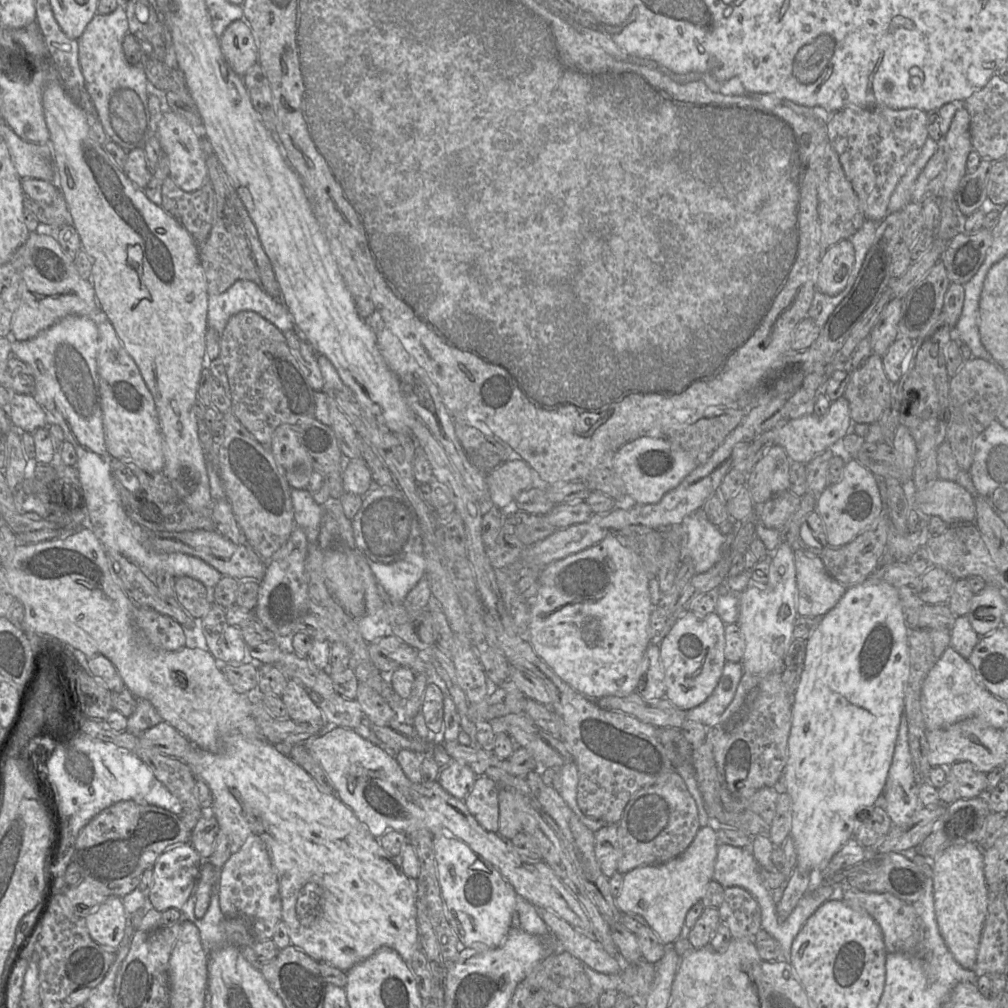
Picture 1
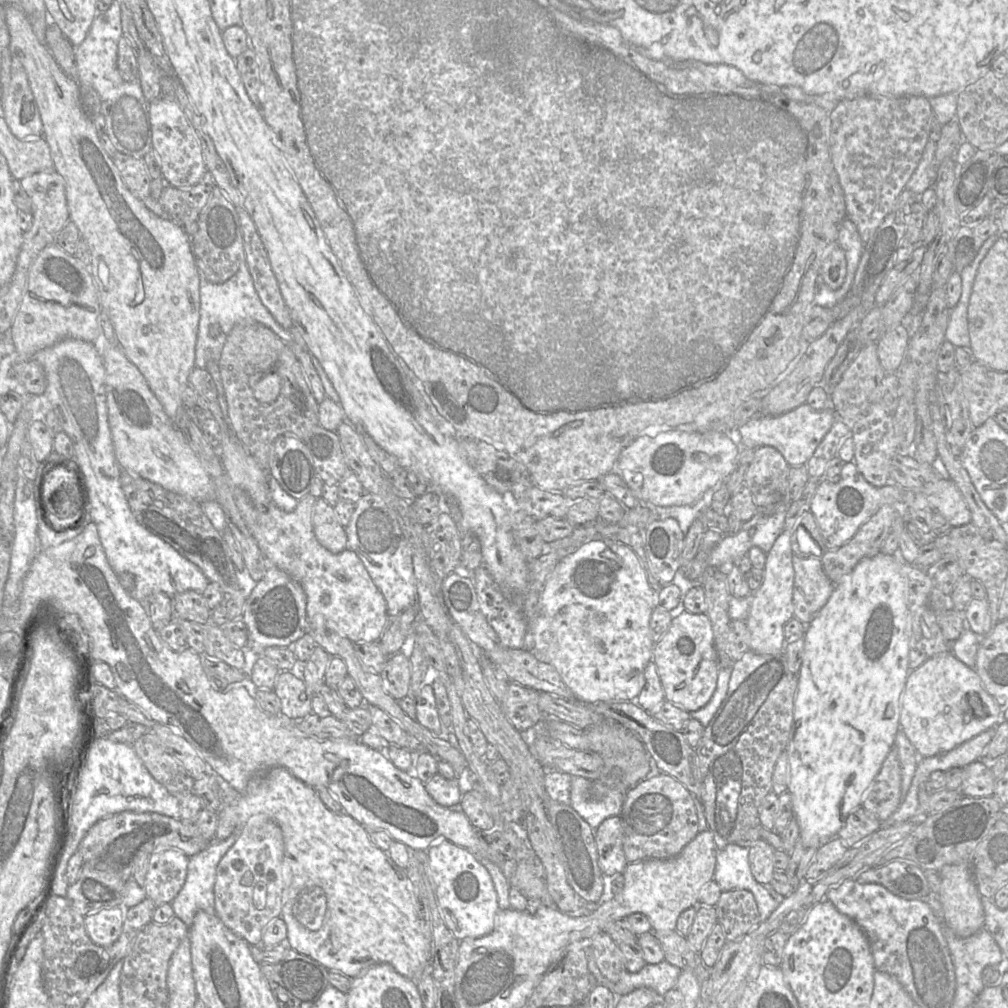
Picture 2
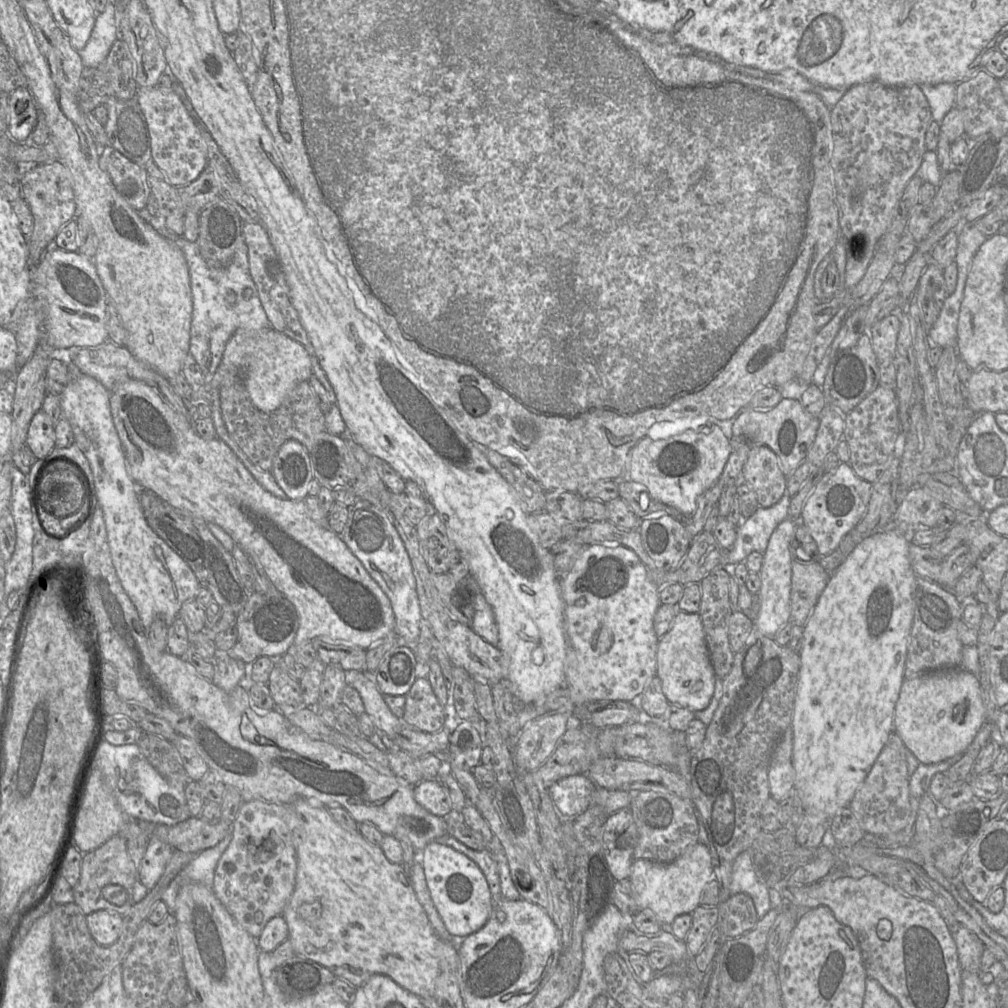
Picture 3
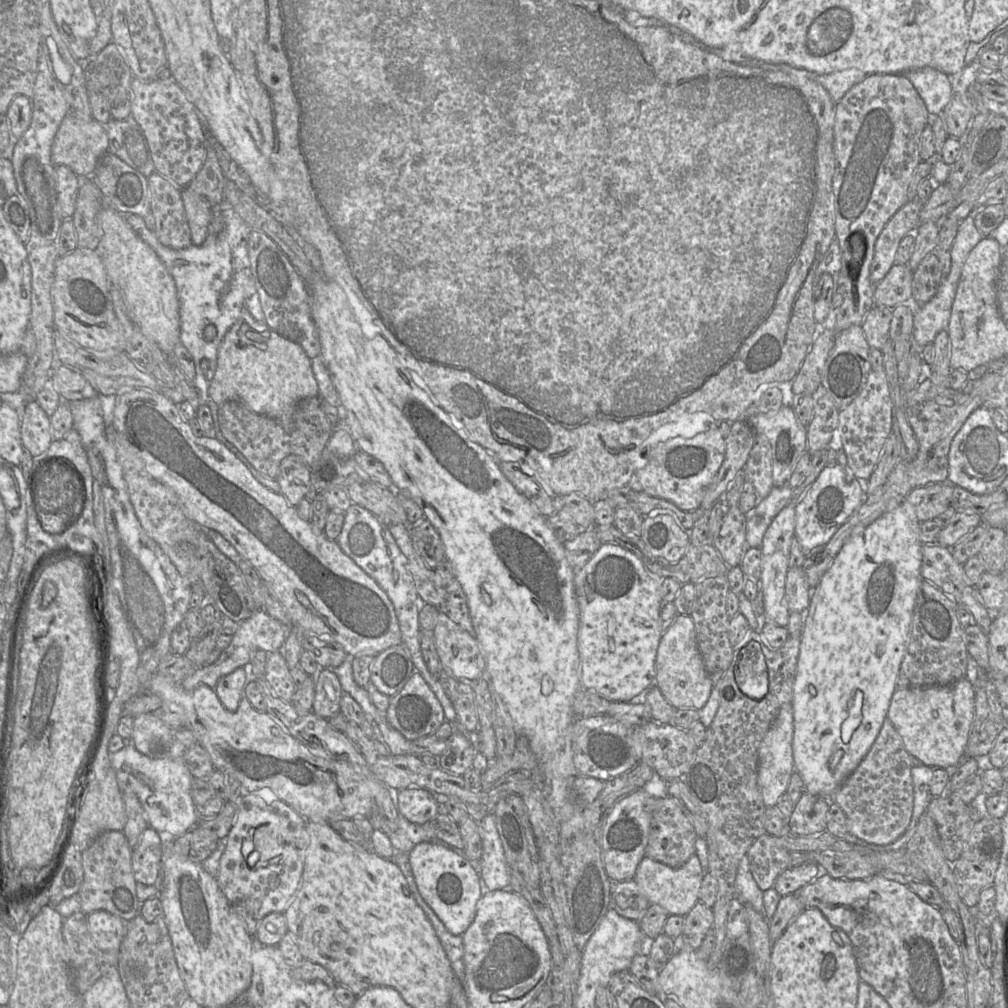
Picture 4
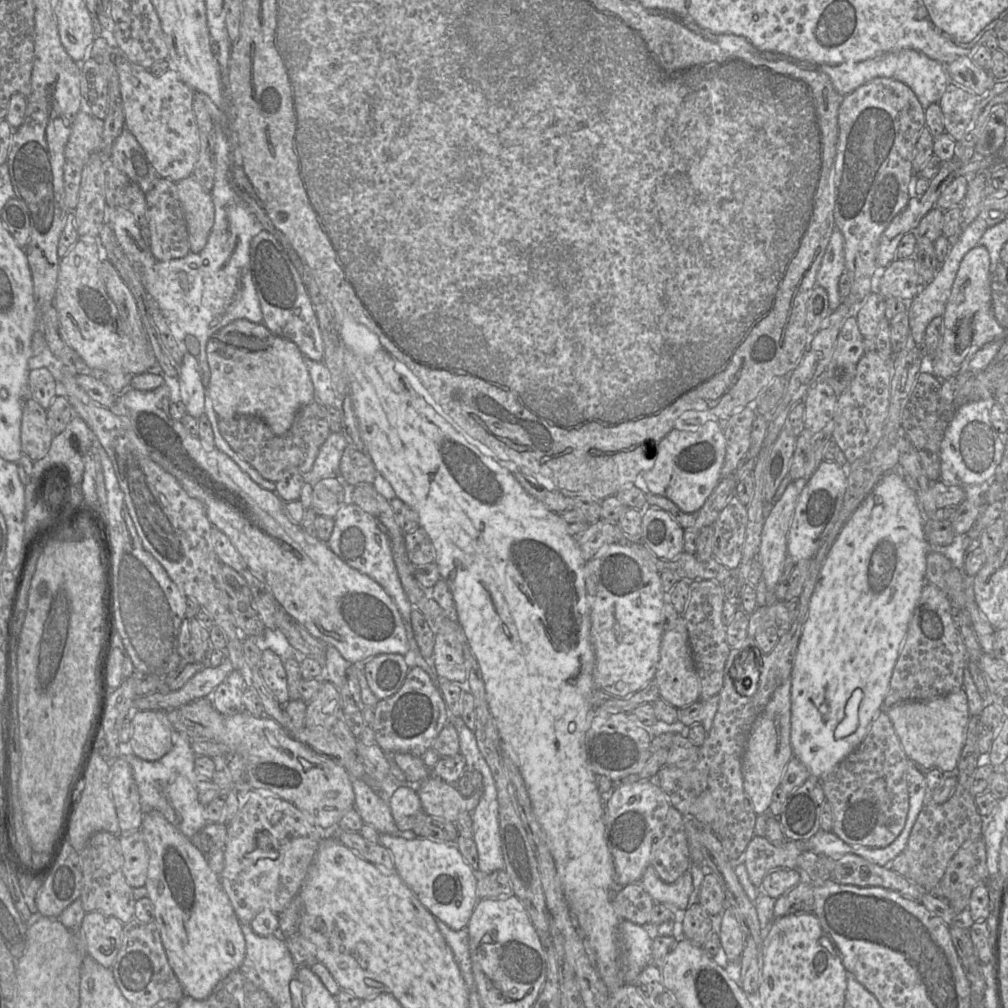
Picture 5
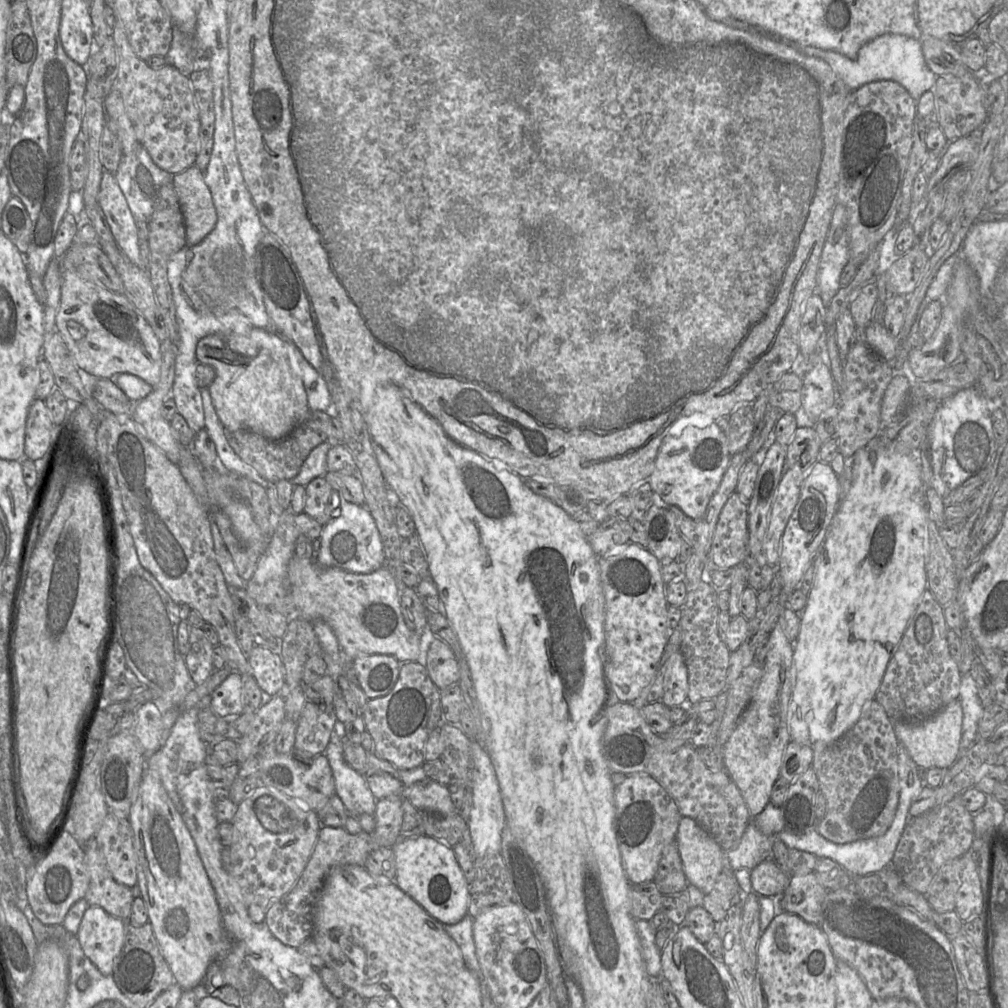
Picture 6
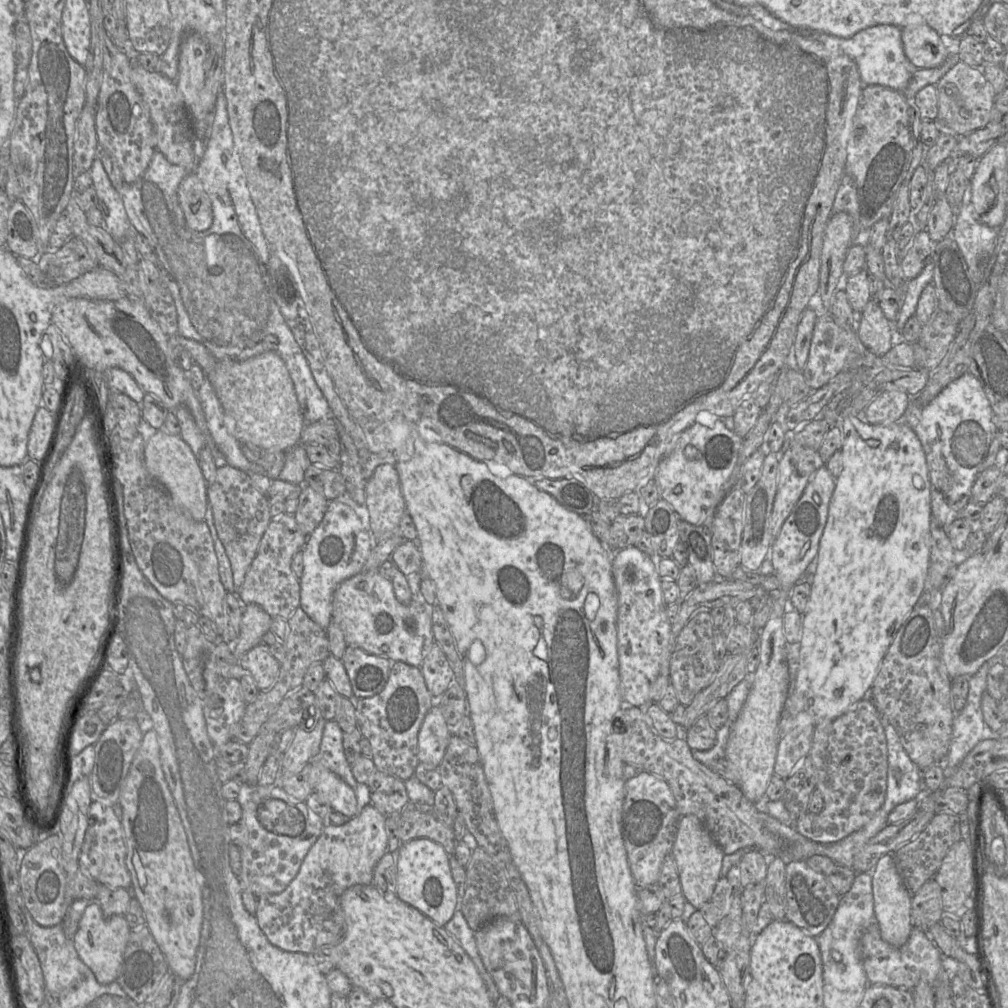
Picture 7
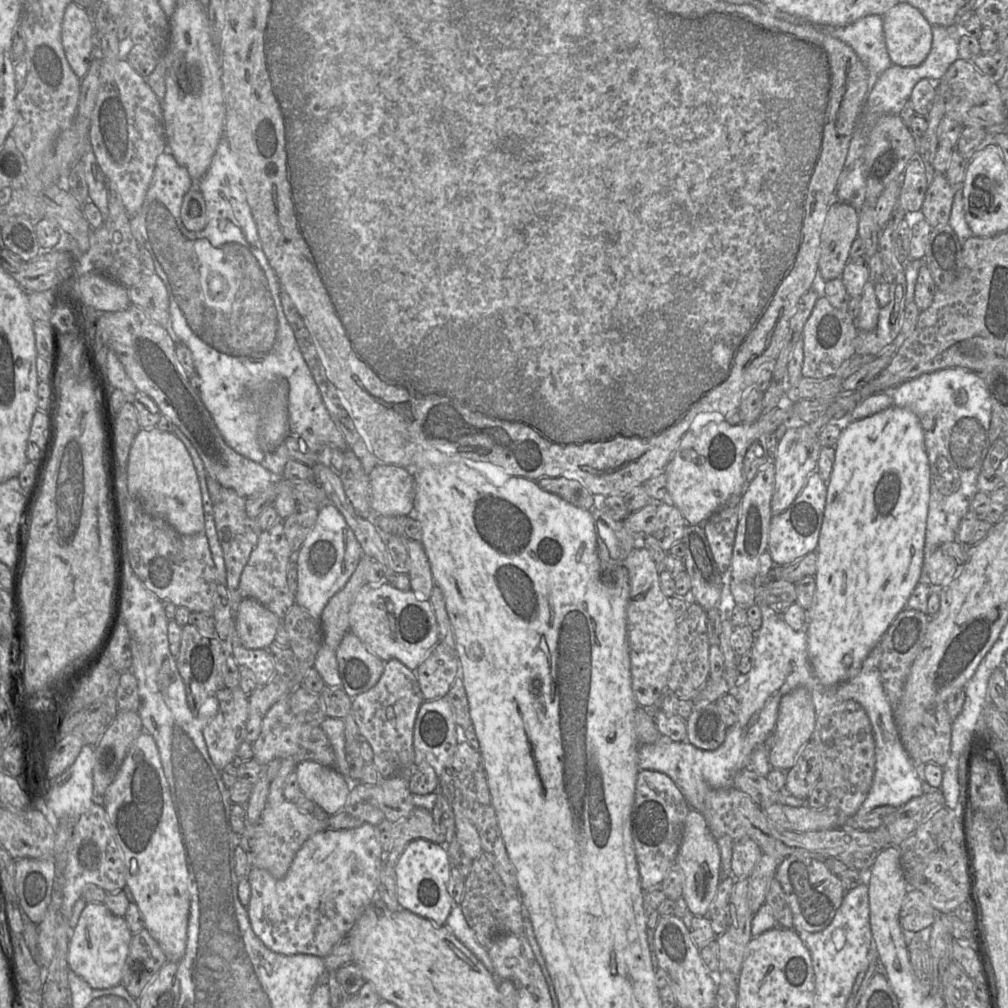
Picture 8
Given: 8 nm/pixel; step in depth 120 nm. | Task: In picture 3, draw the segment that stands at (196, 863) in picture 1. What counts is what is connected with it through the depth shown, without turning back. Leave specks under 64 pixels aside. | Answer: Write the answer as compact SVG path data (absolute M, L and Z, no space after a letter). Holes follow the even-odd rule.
M150 838L138 868L138 879L151 890L162 876L174 848L158 838Z

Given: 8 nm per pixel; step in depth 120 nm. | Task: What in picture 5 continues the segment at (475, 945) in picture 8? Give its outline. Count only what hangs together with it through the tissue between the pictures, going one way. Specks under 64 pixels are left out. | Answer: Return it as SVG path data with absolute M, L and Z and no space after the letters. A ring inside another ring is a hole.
M437 918L433 919L437 929L452 950L454 958L465 982L469 997L471 990L476 990L477 985L472 971L467 927L461 930L454 930L441 920Z

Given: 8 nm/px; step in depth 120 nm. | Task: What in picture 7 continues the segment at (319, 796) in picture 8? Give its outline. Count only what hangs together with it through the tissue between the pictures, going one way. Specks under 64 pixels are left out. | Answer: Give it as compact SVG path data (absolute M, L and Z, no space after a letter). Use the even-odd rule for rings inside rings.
M318 758L311 760L309 783L314 792L328 800L334 811L343 813L348 818L360 812L354 789Z

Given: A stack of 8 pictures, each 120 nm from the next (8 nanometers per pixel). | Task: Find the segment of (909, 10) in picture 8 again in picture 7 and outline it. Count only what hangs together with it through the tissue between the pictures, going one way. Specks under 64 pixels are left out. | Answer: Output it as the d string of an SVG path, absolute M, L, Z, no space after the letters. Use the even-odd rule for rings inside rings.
M926 24L901 28L901 40L907 59L916 69L936 68L949 53L958 55L958 41L947 41Z

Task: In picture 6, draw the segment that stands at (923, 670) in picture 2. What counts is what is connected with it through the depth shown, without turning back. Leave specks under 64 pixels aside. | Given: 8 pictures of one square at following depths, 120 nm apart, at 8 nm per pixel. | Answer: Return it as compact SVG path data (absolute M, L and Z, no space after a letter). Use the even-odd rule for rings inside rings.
M955 699L932 717L920 722L896 721L894 732L902 747L920 769L948 769L961 753L962 707Z

